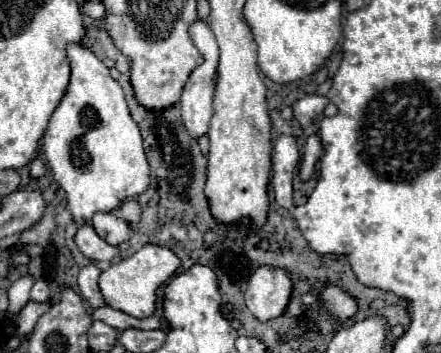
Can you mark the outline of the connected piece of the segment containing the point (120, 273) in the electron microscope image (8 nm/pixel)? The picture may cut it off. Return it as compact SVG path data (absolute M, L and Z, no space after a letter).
M143 245L135 255L111 265L99 277L99 287L105 297L105 303L117 311L123 311L131 317L149 317L157 309L157 289L163 287L179 269L181 259L167 247L161 245Z

